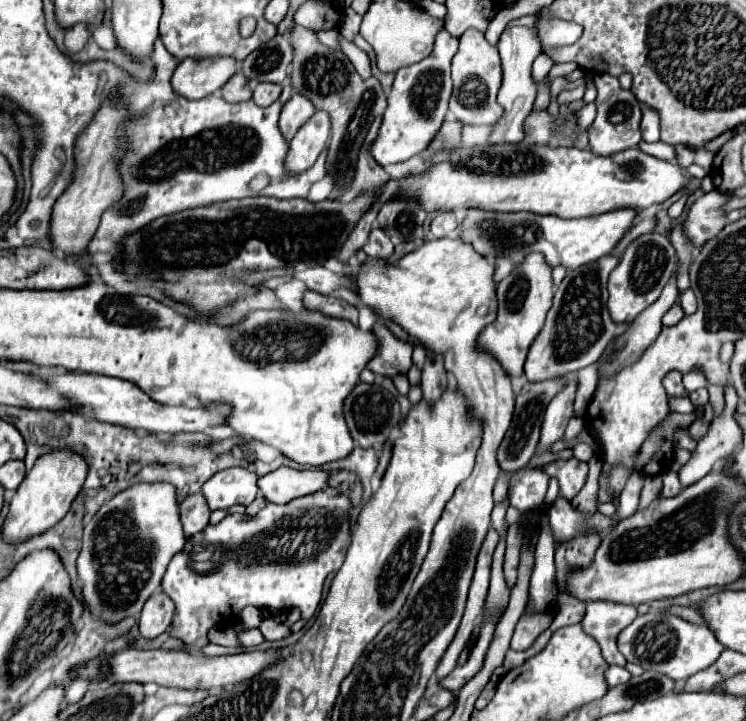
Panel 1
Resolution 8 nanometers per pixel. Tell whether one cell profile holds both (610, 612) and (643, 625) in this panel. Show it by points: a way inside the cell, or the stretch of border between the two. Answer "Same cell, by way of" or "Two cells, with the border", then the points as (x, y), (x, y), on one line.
Two cells, with the border (628, 662), (627, 659), (625, 659), (625, 656), (619, 651), (617, 639), (619, 633), (625, 627), (628, 627), (640, 614)

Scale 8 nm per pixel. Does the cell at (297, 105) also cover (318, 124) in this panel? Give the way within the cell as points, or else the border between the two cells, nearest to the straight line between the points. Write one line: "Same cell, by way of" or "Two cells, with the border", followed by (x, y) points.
Two cells, with the border (289, 142), (294, 139), (297, 131), (304, 127), (305, 123), (311, 119), (316, 110)

